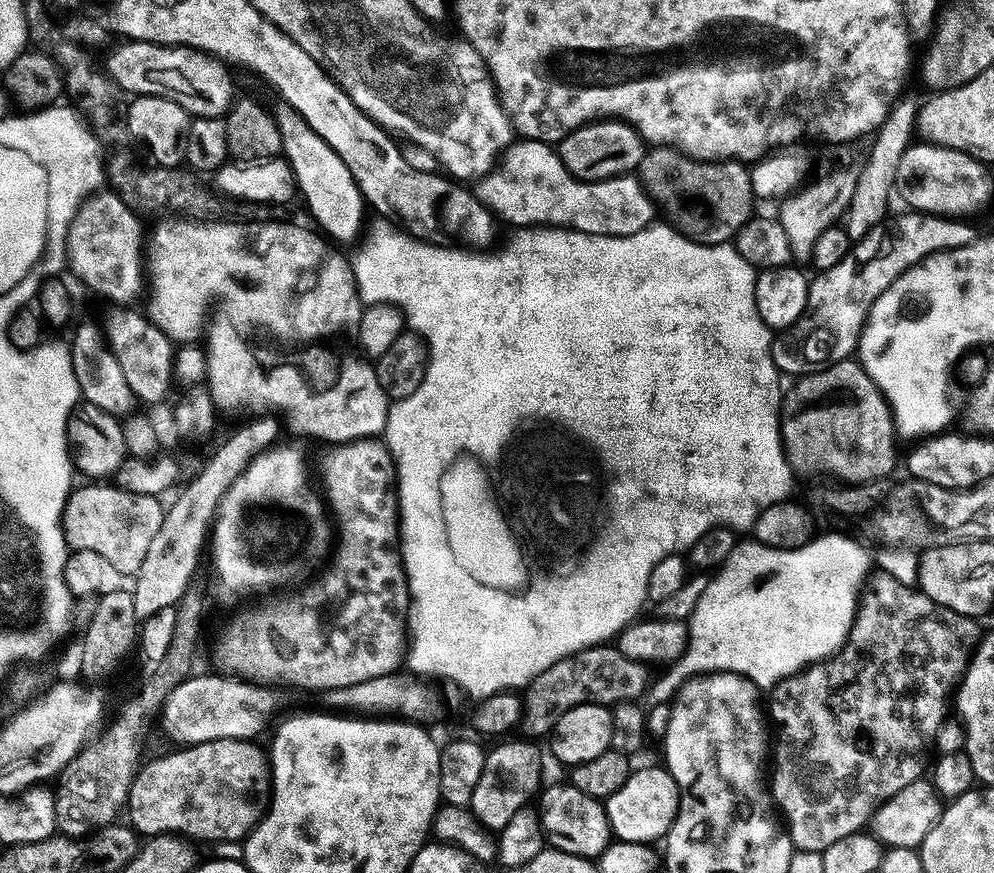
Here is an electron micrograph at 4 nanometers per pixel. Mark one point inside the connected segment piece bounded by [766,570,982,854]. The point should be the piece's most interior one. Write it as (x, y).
(851, 730)

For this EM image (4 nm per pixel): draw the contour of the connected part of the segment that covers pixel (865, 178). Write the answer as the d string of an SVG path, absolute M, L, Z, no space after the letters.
M901 99L893 105L887 118L877 128L870 154L864 166L857 171L856 190L844 216L844 229L851 241L860 240L874 225L883 223L887 217L888 200L895 187L898 162L913 141L918 112L917 101Z

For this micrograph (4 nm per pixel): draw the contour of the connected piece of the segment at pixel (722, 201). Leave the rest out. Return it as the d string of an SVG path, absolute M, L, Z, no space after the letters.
M663 146L645 151L638 179L665 221L695 244L726 244L737 229L752 219L752 173L743 163L693 160Z

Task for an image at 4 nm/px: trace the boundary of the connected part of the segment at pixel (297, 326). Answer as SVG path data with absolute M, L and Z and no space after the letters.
M172 220L165 228L160 228L153 234L152 249L148 252L148 309L146 315L152 321L155 328L162 329L168 335L169 340L173 342L196 342L196 339L204 332L204 319L208 316L208 311L212 308L212 325L208 328L208 348L206 347L207 357L207 373L206 373L206 388L211 393L212 403L217 409L220 408L224 412L249 412L249 417L263 418L269 414L284 415L283 423L288 423L288 428L296 436L313 436L316 440L328 440L329 445L345 444L349 440L361 440L363 438L374 438L380 433L383 433L386 422L388 421L388 409L390 401L388 395L382 390L382 382L378 382L378 374L375 367L355 347L354 349L348 345L348 331L355 329L360 323L360 313L362 311L362 301L360 295L356 292L356 279L352 273L352 265L347 255L343 256L340 252L328 252L328 248L324 245L325 237L323 235L315 236L308 228L299 228L296 224L235 224L232 220L212 220L209 224L195 224L192 220Z

